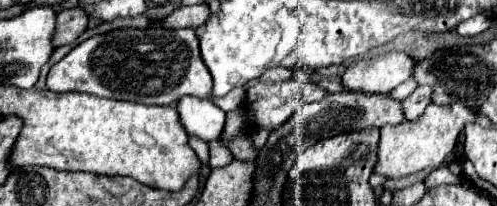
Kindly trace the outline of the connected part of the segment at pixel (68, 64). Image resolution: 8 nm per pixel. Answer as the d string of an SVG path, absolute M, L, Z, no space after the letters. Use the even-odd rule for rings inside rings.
M121 28L113 30L107 34L93 36L79 46L75 46L61 62L57 62L47 76L47 88L53 92L89 92L95 96L103 98L113 98L113 100L131 100L131 102L141 102L141 104L175 104L183 96L197 96L197 98L207 98L215 102L221 110L237 110L245 96L245 88L235 88L229 94L221 98L211 98L211 74L201 58L199 52L199 38L193 28L183 28L183 30L169 30L169 28Z

